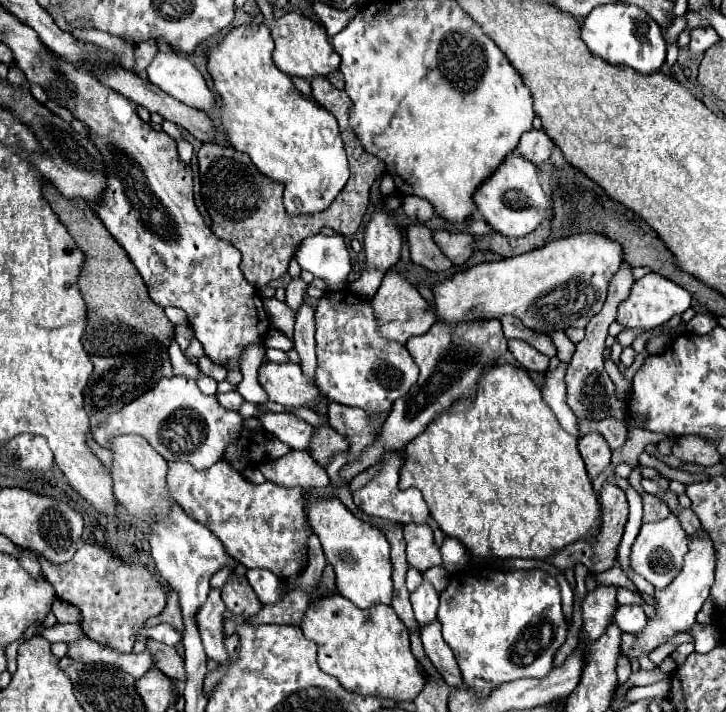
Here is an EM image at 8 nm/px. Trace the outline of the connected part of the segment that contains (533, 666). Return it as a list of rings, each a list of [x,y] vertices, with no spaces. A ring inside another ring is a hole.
[[[471,570],[461,572],[451,578],[447,590],[439,594],[441,606],[437,620],[443,626],[443,638],[453,650],[463,680],[469,688],[489,694],[495,686],[503,682],[513,682],[519,678],[543,678],[553,670],[555,652],[565,644],[567,638],[567,620],[561,610],[561,594],[557,580],[541,570]],[[475,678],[485,680],[487,684],[477,684]]]

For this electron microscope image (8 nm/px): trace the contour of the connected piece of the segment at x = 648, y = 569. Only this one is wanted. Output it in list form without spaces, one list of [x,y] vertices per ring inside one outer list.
[[[669,514],[661,522],[643,524],[639,536],[635,538],[635,544],[631,546],[631,566],[633,570],[643,576],[647,582],[651,582],[657,590],[663,590],[663,586],[669,586],[673,578],[683,568],[683,556],[687,554],[687,534],[679,526],[679,520],[675,514]]]

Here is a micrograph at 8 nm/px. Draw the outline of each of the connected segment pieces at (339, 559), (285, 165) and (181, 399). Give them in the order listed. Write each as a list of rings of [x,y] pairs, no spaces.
[[[323,498],[323,502],[307,502],[307,518],[313,532],[319,536],[325,558],[335,568],[337,592],[349,598],[359,608],[369,608],[377,602],[391,604],[391,558],[387,538],[371,524],[355,518],[339,498]]]
[[[265,24],[233,28],[207,52],[207,72],[221,98],[221,126],[229,144],[251,156],[269,178],[285,184],[287,214],[327,210],[349,180],[349,162],[335,116],[301,94],[273,64],[273,38]]]
[[[173,376],[163,378],[147,394],[111,414],[103,426],[95,426],[93,436],[101,446],[107,448],[113,436],[139,434],[165,460],[189,462],[197,470],[203,470],[223,458],[225,446],[239,438],[241,424],[243,418],[237,412],[225,410],[215,396],[203,394],[193,378]]]

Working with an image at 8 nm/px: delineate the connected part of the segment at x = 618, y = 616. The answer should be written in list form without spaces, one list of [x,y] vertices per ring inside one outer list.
[[[637,604],[619,606],[617,612],[615,612],[615,622],[623,632],[639,634],[639,630],[643,630],[643,626],[647,624],[647,616],[645,616],[643,608],[637,606]]]

